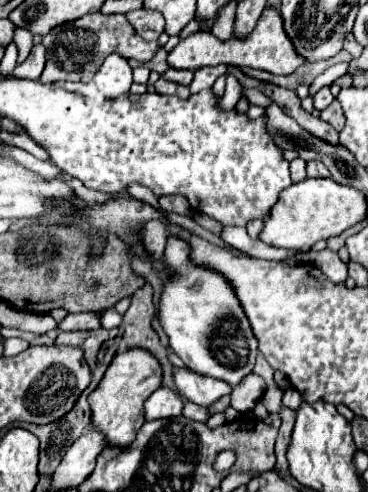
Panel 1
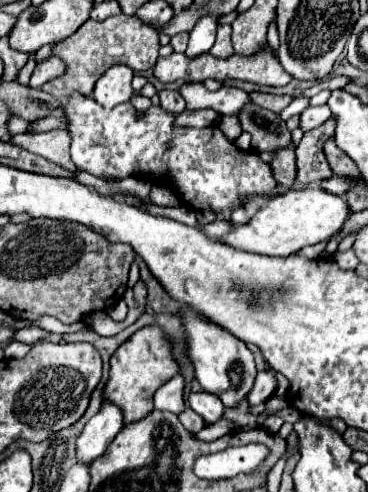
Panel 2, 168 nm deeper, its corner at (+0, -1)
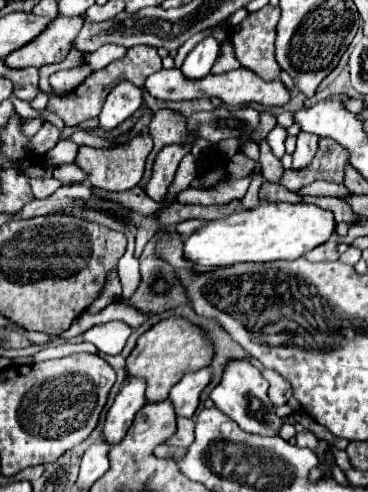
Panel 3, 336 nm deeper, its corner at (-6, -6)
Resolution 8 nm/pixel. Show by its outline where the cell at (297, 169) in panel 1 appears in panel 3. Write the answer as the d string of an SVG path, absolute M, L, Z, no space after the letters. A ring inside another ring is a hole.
M260 141L258 145L260 145L260 163L262 163L262 169L264 169L266 181L278 183L280 177L282 177L282 173L284 173L282 161L272 155L272 151L270 151L270 147L268 147L266 141Z

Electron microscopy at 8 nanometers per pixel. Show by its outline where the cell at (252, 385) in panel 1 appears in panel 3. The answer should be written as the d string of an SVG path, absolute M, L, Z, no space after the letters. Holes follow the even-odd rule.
M262 369L262 375L264 379L270 383L270 389L268 389L268 395L272 399L274 405L284 405L290 397L292 397L292 387L290 383L276 371L272 369Z

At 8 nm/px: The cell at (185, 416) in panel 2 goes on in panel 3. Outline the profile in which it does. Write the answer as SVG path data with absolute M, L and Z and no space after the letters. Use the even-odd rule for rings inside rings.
M178 417L178 429L176 433L166 441L166 445L176 447L188 447L194 441L194 421L188 417Z

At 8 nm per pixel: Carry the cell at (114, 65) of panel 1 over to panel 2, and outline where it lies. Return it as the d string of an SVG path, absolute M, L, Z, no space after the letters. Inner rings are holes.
M110 66L96 82L94 98L104 108L114 108L120 102L128 102L134 94L130 82L134 72L128 70L128 66Z

